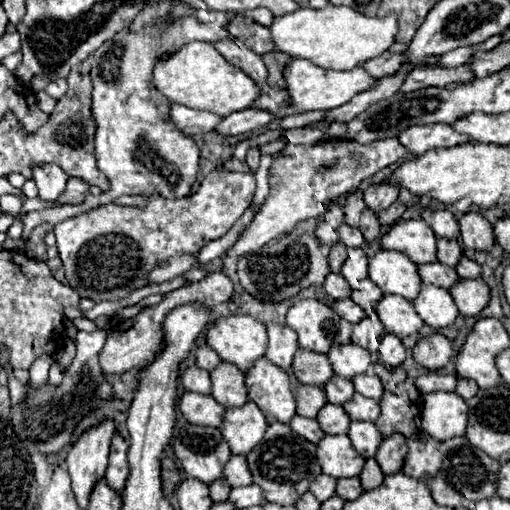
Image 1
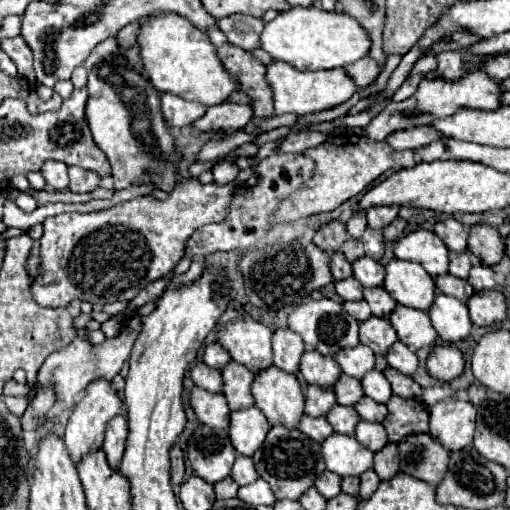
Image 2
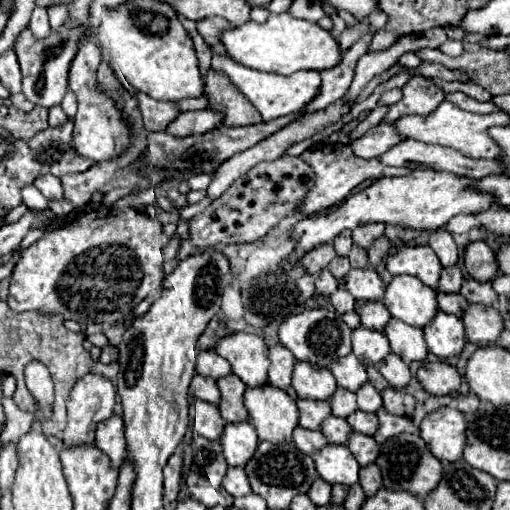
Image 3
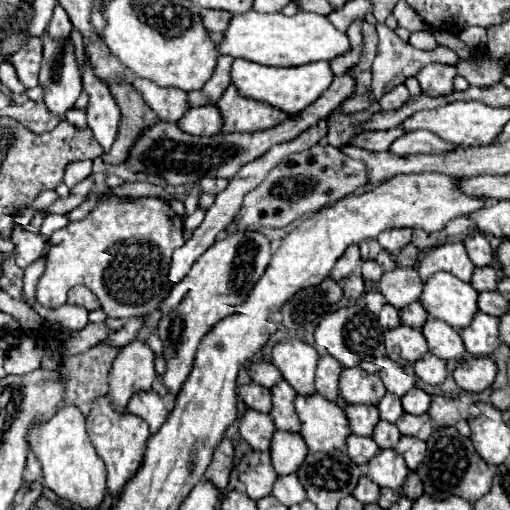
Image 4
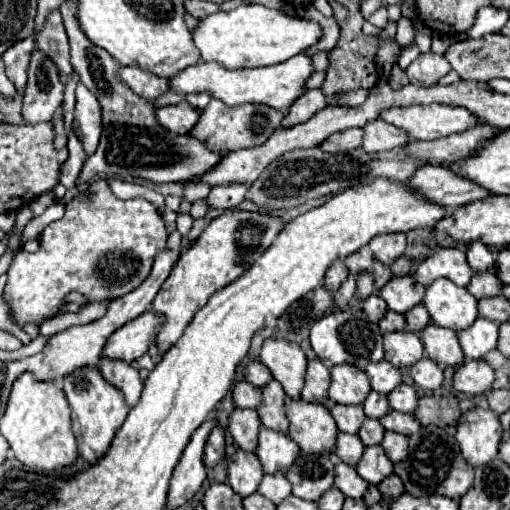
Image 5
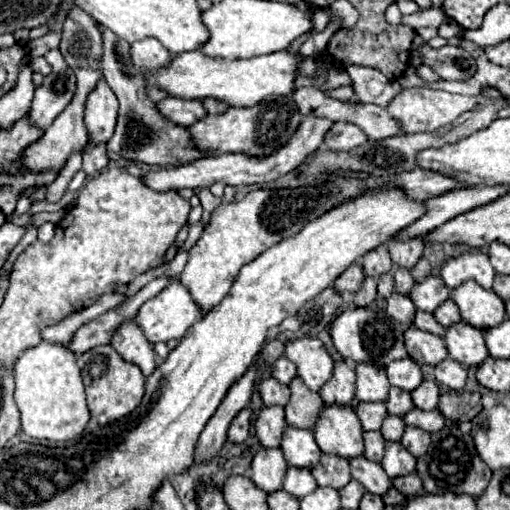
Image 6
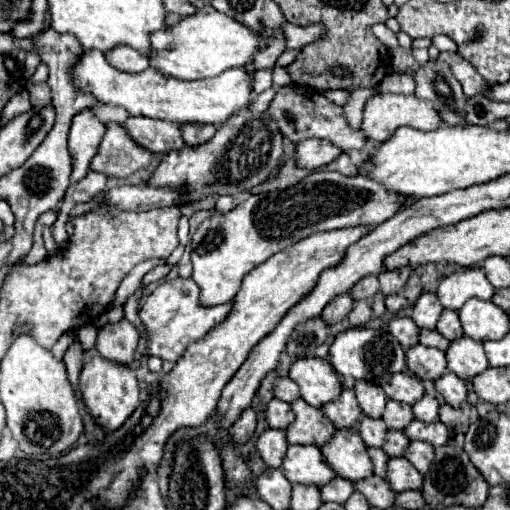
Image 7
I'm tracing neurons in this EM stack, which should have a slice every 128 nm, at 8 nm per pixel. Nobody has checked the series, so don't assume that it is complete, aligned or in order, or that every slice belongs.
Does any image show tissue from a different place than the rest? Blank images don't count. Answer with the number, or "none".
none

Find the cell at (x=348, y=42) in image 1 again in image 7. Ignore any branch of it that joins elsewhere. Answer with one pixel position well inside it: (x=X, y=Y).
(x=203, y=46)

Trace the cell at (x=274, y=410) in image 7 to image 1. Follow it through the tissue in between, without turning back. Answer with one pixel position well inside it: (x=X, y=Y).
(x=194, y=380)

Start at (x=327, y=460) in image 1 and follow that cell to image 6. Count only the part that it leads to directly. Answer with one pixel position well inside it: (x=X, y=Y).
(x=396, y=462)

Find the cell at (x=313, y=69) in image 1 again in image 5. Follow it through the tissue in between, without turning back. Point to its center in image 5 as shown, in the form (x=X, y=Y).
(x=279, y=87)

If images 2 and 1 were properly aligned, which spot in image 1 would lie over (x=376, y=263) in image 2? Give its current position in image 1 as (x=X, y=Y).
(x=373, y=258)

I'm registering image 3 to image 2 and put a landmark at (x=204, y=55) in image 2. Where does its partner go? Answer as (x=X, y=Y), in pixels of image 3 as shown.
(x=189, y=61)

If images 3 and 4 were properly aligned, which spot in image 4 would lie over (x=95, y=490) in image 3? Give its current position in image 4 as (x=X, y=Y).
(x=131, y=482)

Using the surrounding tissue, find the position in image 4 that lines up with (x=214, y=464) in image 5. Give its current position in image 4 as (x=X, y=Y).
(x=237, y=473)

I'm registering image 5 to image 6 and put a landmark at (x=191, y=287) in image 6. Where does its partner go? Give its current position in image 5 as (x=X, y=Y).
(x=174, y=298)

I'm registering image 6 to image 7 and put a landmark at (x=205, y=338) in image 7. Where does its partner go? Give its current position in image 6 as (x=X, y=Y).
(x=213, y=321)

